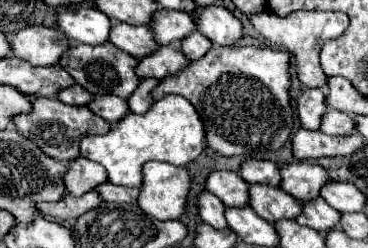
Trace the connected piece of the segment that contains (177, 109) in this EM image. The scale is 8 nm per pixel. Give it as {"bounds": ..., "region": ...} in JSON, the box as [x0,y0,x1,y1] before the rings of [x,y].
{"bounds":[80,96,206,188],"region":[[[166,96],[152,104],[146,114],[128,114],[122,122],[112,124],[112,130],[104,136],[86,136],[80,142],[80,152],[102,164],[108,172],[108,180],[118,186],[138,188],[142,186],[142,166],[150,160],[170,162],[174,166],[186,166],[206,150],[206,132],[196,108],[184,96]]]}

